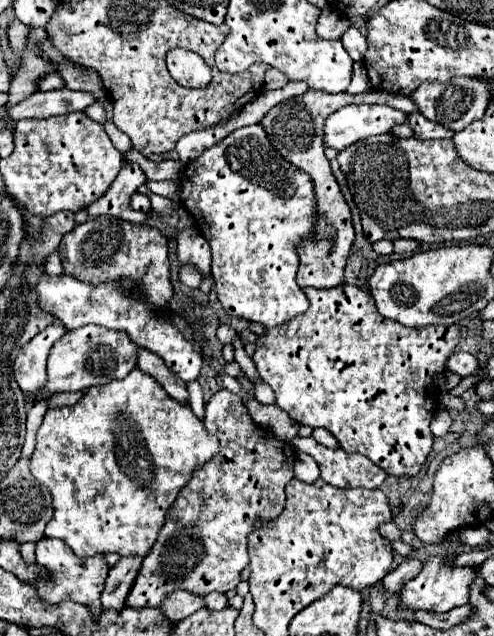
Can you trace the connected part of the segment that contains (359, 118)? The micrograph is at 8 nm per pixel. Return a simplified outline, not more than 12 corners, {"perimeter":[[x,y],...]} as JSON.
{"perimeter":[[348,105],[326,119],[324,143],[342,151],[406,119],[388,105]]}

